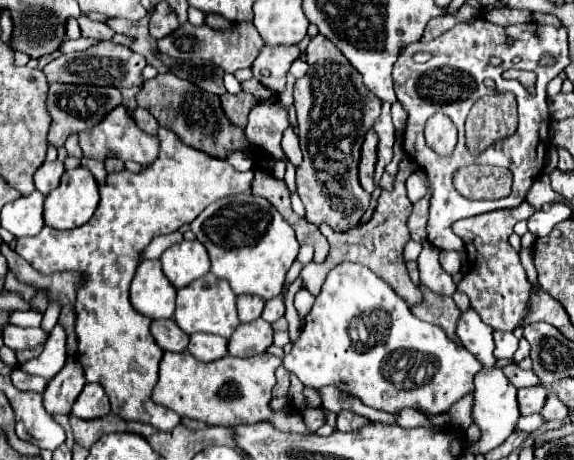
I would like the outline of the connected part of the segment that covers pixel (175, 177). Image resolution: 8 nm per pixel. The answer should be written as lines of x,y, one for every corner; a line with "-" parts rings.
161,127
157,137
159,137
159,155
151,165
141,167
139,173
131,173
131,171
107,173
105,185
99,189
101,191
99,207
85,225
71,231
57,231
53,227
43,227
39,235
17,239
17,253
43,275
51,275
55,271
77,271
83,275
83,283
79,285
77,299
75,299
75,315
77,315
75,329
79,341
77,359
83,365
87,381
89,383
95,381
103,385
111,401
111,411
115,415
153,425
159,431
171,431
175,425
179,425
181,417
175,411
163,405
155,405
151,401
151,391
157,383
159,361
165,351
155,343
149,331
151,319
147,319
145,315
133,309
129,301
129,285
137,265
143,261
141,253
145,251
145,247
151,243
153,237
173,233
181,225
191,223
213,201
249,189
253,171
239,173
227,161
209,157
205,153
199,153
197,149
183,145
179,137
175,137
175,133
171,133
171,129
167,127

